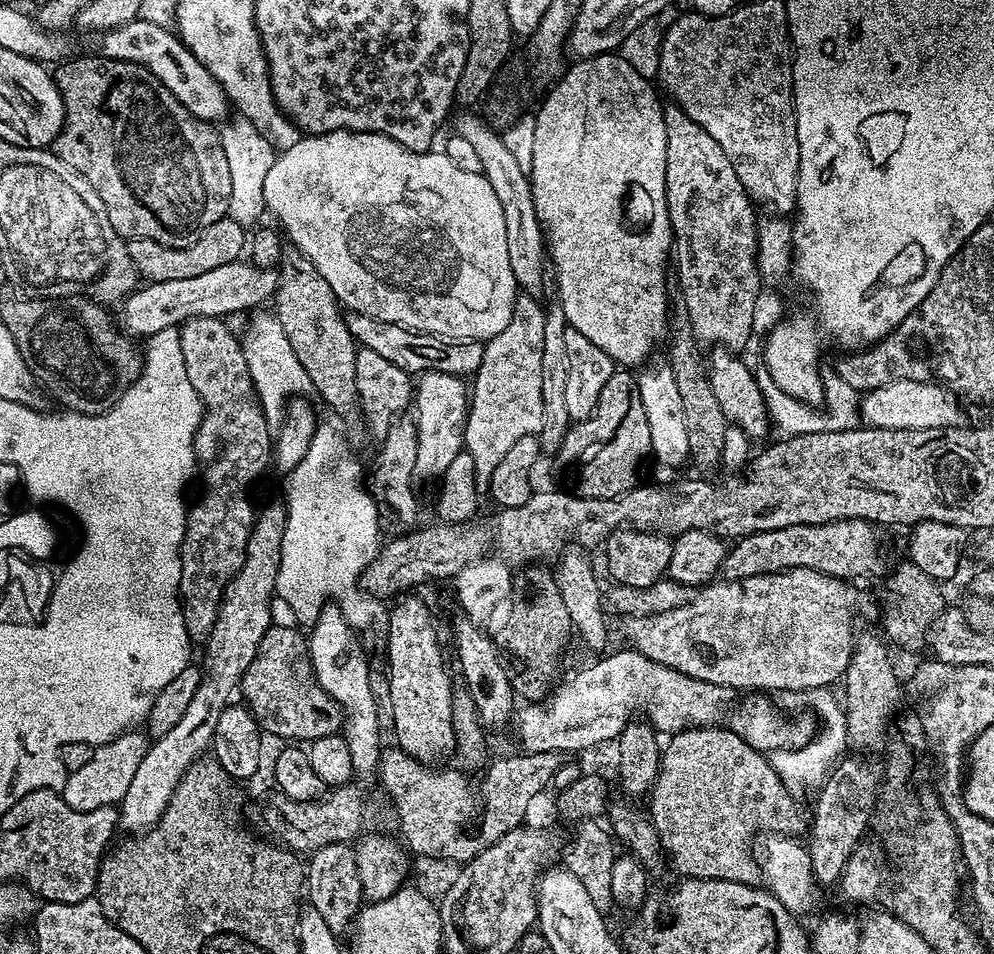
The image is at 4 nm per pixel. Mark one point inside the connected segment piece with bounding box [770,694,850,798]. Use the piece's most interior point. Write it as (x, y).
(809, 766)

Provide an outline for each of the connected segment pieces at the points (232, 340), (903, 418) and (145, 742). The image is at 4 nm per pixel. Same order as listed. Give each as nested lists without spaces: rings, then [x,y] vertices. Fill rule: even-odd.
[[[202,316],[194,317],[185,321],[180,328],[180,345],[182,346],[182,358],[186,362],[186,370],[190,378],[190,386],[194,386],[196,393],[200,395],[200,402],[204,406],[204,415],[200,418],[200,425],[196,431],[196,441],[192,444],[192,449],[196,451],[196,458],[198,461],[199,471],[204,471],[204,501],[201,504],[191,505],[190,511],[186,516],[186,527],[184,530],[184,542],[180,545],[180,586],[178,595],[181,605],[184,610],[184,625],[188,631],[189,637],[193,641],[200,640],[200,642],[207,641],[208,637],[214,630],[216,619],[220,613],[220,604],[224,601],[224,591],[226,586],[236,577],[236,571],[244,565],[244,555],[246,554],[246,546],[248,539],[252,533],[252,526],[254,523],[254,507],[252,508],[252,500],[248,497],[248,487],[267,470],[268,464],[273,463],[274,460],[274,432],[270,429],[270,422],[264,413],[264,405],[260,403],[257,394],[256,386],[252,382],[252,374],[248,369],[248,363],[244,357],[244,346],[241,337],[235,336],[230,329],[224,325],[225,321],[218,316]]]
[[[895,380],[875,388],[859,401],[858,412],[870,428],[886,430],[930,430],[931,428],[958,428],[965,423],[961,401],[943,383]]]
[[[140,730],[123,732],[118,738],[99,745],[93,751],[90,762],[86,762],[86,766],[78,766],[78,770],[69,772],[62,789],[66,806],[85,812],[98,810],[102,806],[119,805],[138,771],[138,766],[142,766],[149,747],[149,737],[143,731],[140,733]]]

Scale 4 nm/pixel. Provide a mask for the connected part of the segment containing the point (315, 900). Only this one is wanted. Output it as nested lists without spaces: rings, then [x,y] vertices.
[[[351,843],[347,844],[331,844],[330,846],[322,846],[317,852],[311,853],[310,859],[306,864],[306,900],[314,910],[318,910],[318,914],[322,914],[322,918],[326,921],[326,926],[330,926],[330,930],[337,938],[344,935],[355,925],[356,916],[360,913],[362,905],[365,903],[366,897],[362,890],[362,878],[358,874],[358,862],[356,861],[356,850]]]

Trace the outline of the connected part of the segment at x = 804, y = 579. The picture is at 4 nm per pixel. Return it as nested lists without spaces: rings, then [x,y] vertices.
[[[792,568],[789,572],[771,572],[761,576],[751,576],[741,580],[725,580],[713,582],[703,589],[699,594],[693,595],[687,603],[678,606],[671,612],[660,612],[656,615],[646,615],[639,617],[637,623],[632,628],[631,647],[658,662],[662,666],[670,666],[682,674],[686,674],[695,680],[717,684],[723,688],[739,690],[739,688],[752,688],[748,690],[759,690],[764,694],[770,692],[812,692],[824,690],[827,684],[832,684],[841,679],[844,671],[848,668],[848,663],[852,657],[852,645],[854,643],[854,631],[852,627],[856,624],[856,607],[860,604],[860,592],[849,581],[840,579],[839,576],[827,576],[818,570],[809,568]]]

